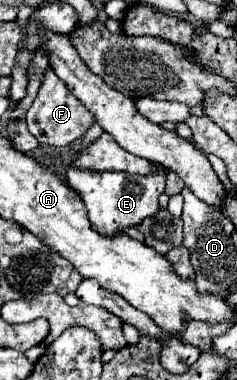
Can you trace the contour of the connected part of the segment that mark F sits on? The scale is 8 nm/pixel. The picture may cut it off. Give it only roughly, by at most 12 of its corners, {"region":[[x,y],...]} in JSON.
{"region":[[53,72],[27,112],[29,132],[67,146],[95,116]]}

